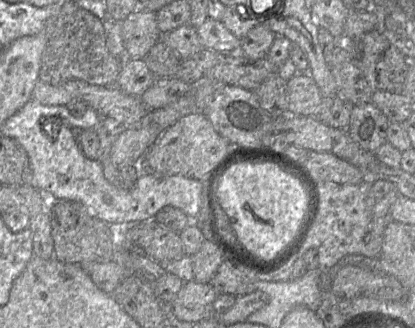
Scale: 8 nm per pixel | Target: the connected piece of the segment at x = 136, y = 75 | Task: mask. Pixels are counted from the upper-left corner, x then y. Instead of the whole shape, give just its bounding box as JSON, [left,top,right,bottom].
[116,58,156,97]

